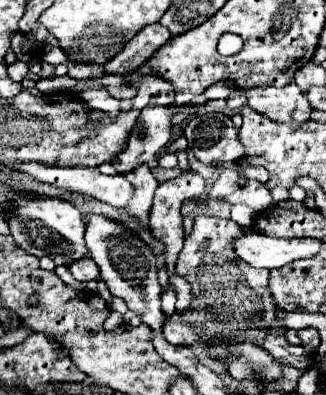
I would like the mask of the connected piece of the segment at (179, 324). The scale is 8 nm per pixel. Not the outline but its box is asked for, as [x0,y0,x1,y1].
[163,217,277,345]

